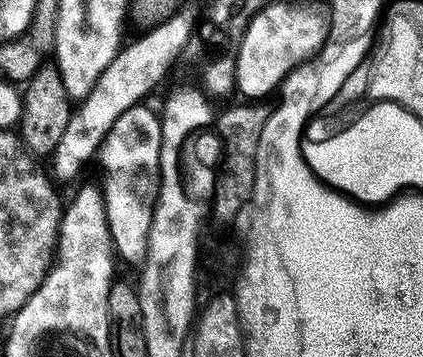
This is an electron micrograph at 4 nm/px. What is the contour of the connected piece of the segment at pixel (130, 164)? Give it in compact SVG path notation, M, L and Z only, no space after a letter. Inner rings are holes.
M144 103L130 107L117 119L98 152L104 172L102 192L108 216L108 230L115 252L124 261L143 262L148 251L148 232L160 194L160 118Z

